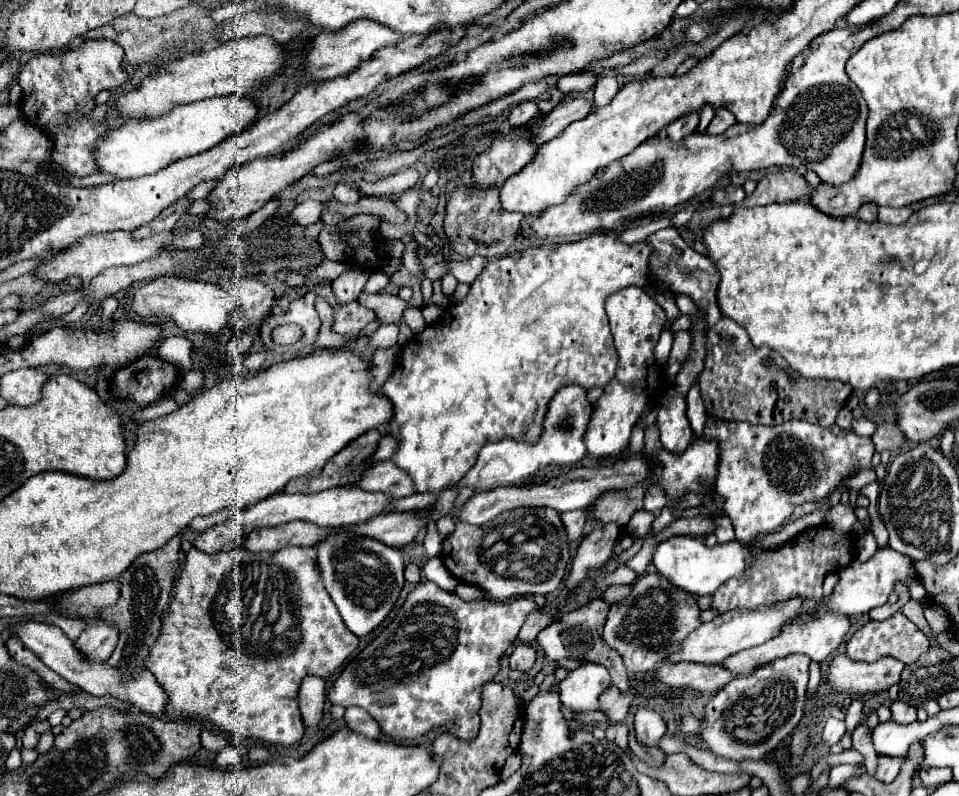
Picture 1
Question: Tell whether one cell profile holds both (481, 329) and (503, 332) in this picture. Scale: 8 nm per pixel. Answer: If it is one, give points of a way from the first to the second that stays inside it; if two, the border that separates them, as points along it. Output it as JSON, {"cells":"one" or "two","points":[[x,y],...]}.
{"cells":"one","points":[[493,326]]}

